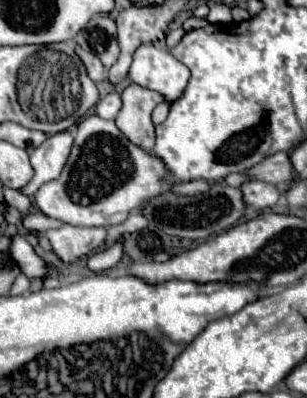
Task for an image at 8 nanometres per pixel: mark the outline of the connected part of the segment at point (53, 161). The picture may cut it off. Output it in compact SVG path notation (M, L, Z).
M67 131L55 133L43 145L39 145L31 153L31 167L35 171L35 175L29 181L29 185L25 185L25 189L21 189L21 191L31 197L37 193L37 189L41 185L55 181L67 163L67 157L71 153L71 145L73 145L73 137Z

